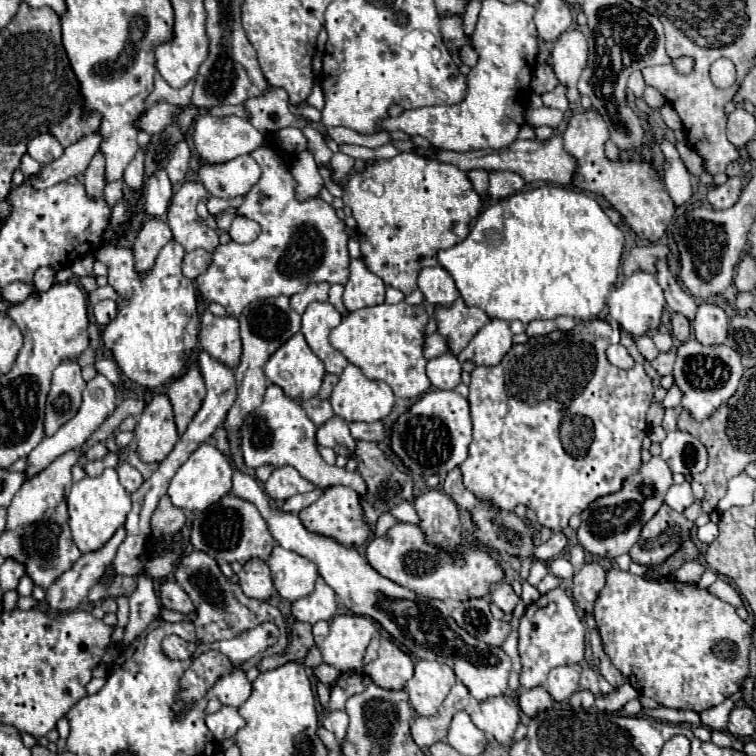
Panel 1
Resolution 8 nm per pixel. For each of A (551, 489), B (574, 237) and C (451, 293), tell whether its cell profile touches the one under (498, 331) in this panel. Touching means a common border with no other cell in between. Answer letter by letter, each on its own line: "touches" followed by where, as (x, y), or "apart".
A: touches (505, 354)
B: touches (500, 319)
C: apart

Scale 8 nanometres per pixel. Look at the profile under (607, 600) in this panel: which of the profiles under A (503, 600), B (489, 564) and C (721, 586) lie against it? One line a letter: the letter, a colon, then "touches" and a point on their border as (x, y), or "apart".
A: apart
B: apart
C: touches (721, 598)

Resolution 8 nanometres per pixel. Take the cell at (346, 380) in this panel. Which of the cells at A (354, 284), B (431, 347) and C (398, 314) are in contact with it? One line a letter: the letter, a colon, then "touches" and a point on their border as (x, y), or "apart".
A: apart
B: apart
C: touches (374, 379)

